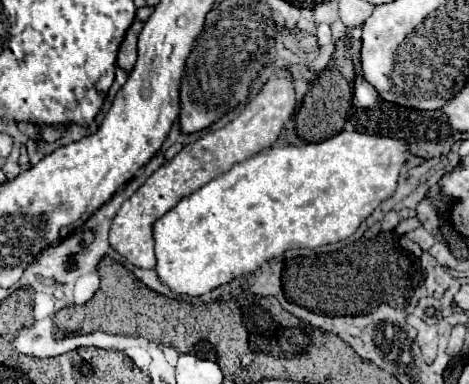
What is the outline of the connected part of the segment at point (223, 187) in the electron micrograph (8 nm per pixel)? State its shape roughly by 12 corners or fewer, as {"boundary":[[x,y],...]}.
{"boundary":[[408,144],[274,146],[152,226],[158,280],[204,296],[356,232]]}

